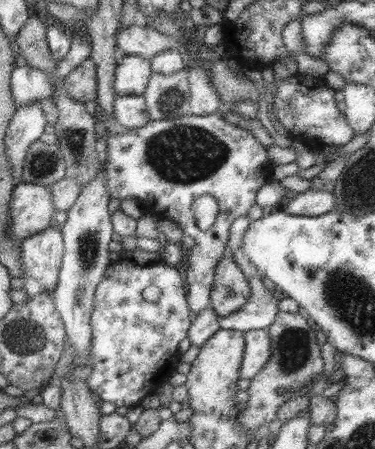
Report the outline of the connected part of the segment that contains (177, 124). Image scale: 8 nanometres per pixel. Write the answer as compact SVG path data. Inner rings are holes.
M240 100L235 103L222 103L213 114L193 116L191 114L174 118L173 120L150 120L139 128L128 129L127 133L105 133L105 168L106 190L110 198L118 198L120 201L133 197L139 205L149 204L153 206L151 212L159 218L176 222L182 230L182 234L195 240L195 246L191 248L187 260L185 260L185 282L187 282L187 307L191 318L194 318L201 310L210 307L209 294L215 266L223 257L225 244L228 243L230 224L236 218L245 216L247 211L255 204L258 188L268 182L272 164L267 159L266 147L263 146L250 132L237 128L222 117L222 111L227 109L253 118L257 111L257 104L250 100ZM211 195L217 201L219 212L215 222L207 230L199 230L194 221L191 203L196 196Z

